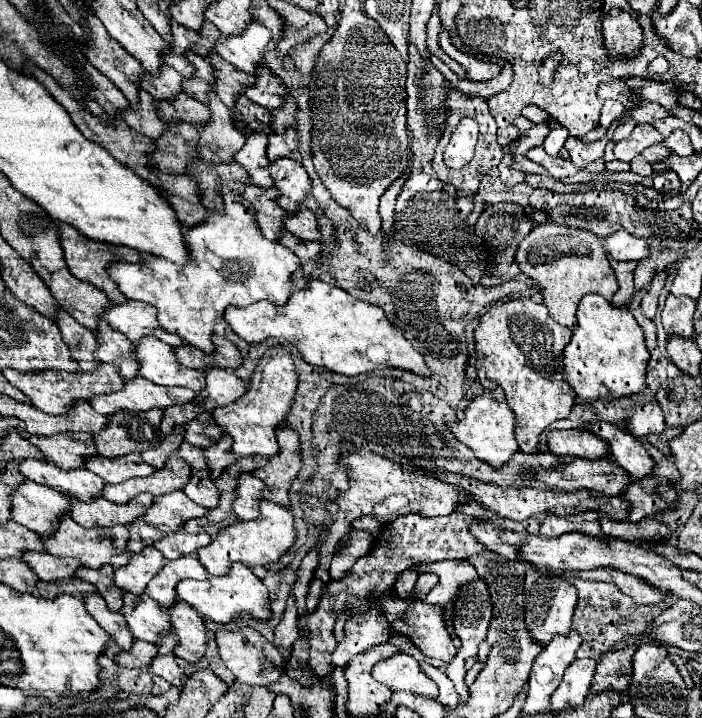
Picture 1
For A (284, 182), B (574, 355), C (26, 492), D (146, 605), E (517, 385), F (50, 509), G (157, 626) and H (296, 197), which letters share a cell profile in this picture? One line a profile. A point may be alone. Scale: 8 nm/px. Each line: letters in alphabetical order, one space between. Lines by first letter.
A H
B
C F
D G
E

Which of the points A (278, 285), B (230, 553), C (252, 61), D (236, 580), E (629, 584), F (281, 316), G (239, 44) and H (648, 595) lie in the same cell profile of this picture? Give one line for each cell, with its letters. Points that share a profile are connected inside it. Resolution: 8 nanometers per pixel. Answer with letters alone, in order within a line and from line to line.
A
B
C G
D
E H
F

